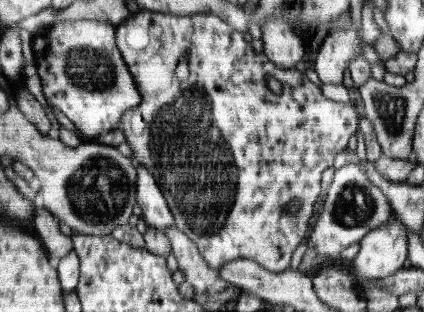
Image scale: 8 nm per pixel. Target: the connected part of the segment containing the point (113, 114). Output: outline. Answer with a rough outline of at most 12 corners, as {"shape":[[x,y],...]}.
{"shape":[[116,25],[37,28],[51,114],[89,141],[142,103]]}

